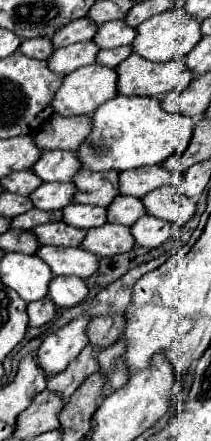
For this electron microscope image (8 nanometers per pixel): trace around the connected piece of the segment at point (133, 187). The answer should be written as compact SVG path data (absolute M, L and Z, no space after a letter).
M150 166L140 170L126 170L120 172L120 194L130 196L146 196L148 192L164 186L168 182L170 174L162 166Z

